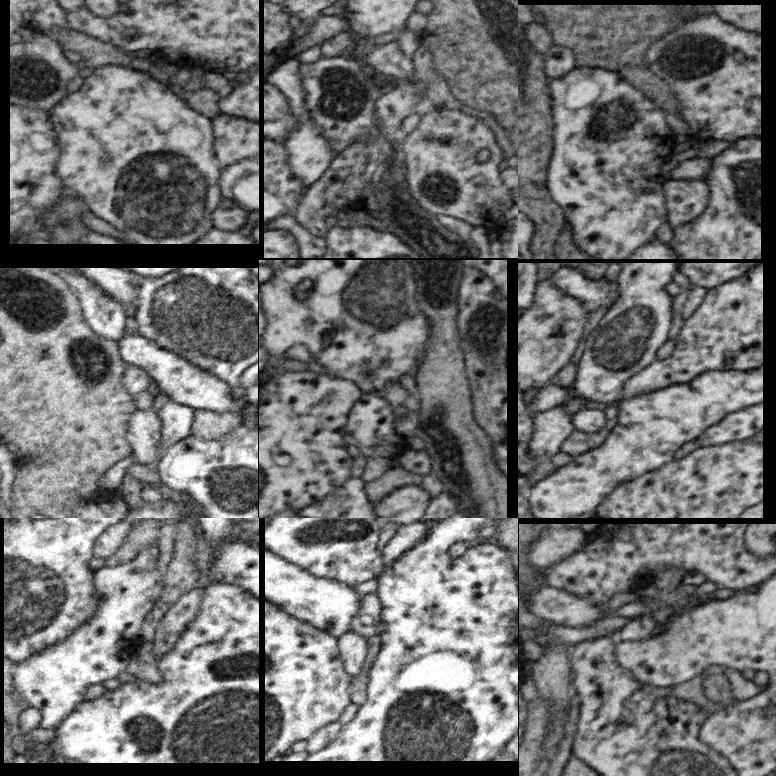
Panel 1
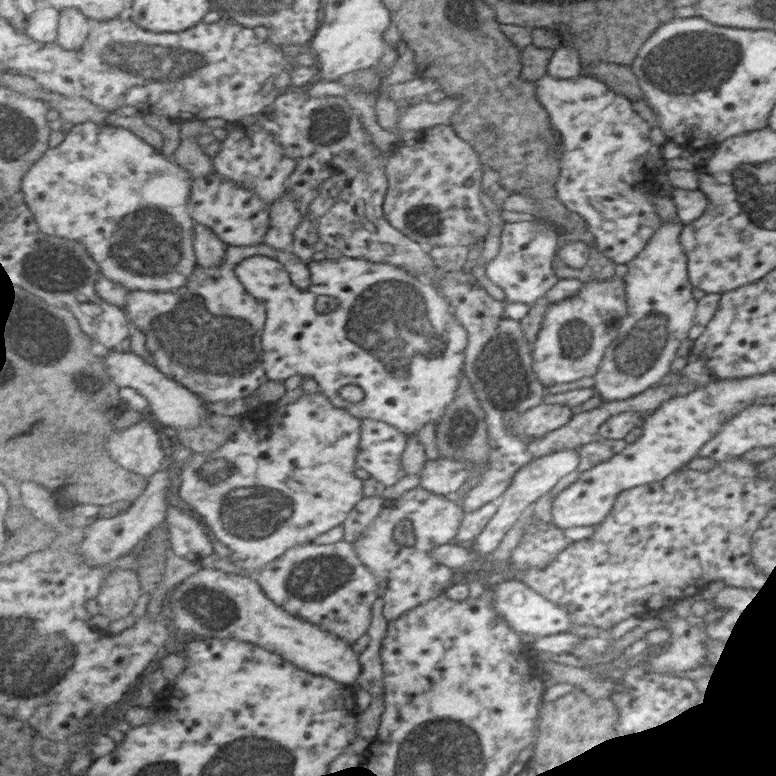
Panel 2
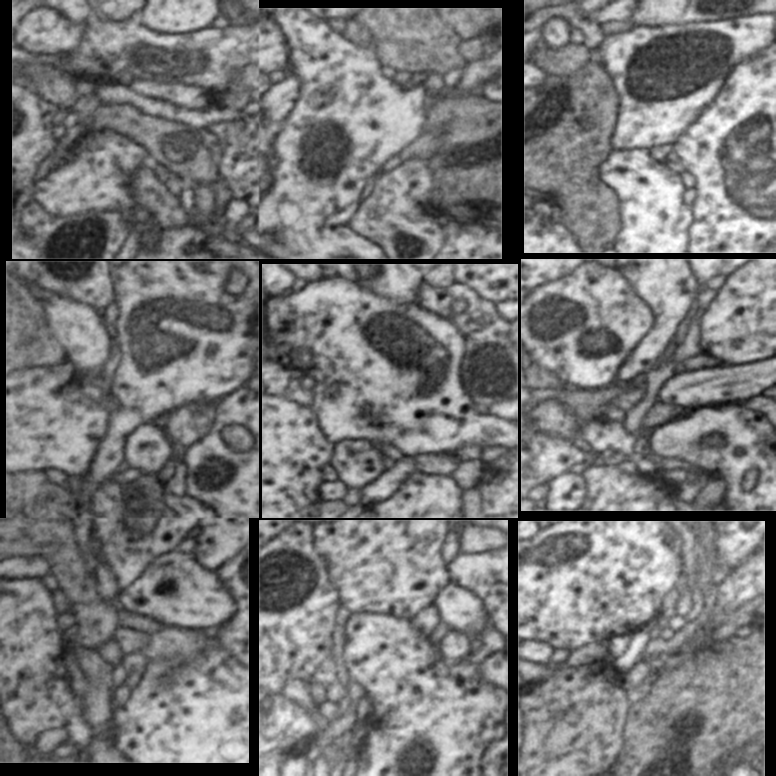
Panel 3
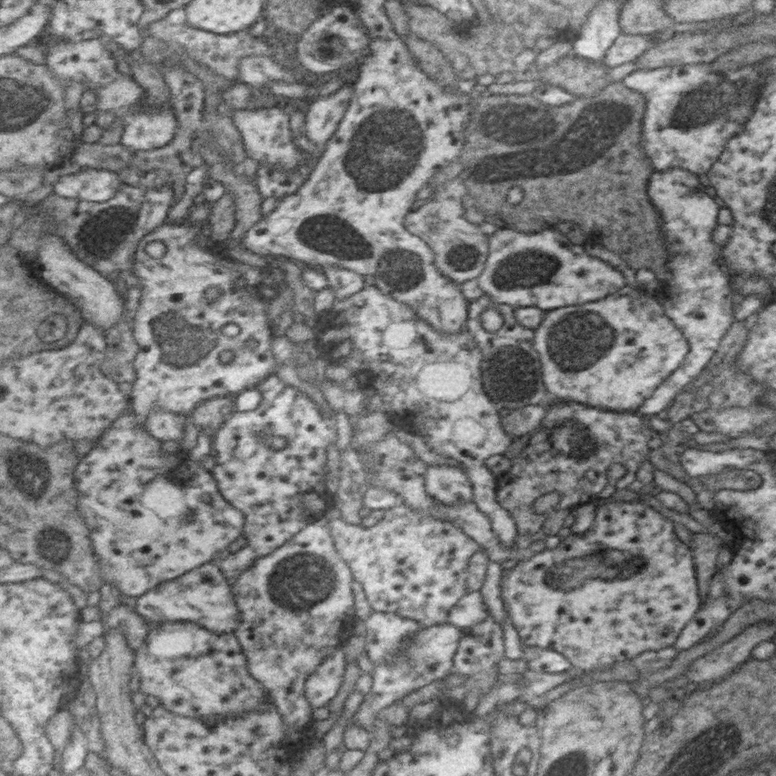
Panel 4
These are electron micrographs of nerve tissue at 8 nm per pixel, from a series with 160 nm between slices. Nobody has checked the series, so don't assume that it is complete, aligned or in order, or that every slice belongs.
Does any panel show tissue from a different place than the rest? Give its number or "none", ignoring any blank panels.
none

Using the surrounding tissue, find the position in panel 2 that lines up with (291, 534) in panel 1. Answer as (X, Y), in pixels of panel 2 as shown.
(302, 579)

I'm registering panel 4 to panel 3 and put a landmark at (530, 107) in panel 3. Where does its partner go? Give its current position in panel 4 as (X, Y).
(573, 131)

